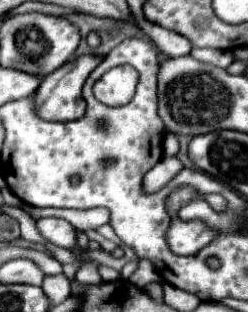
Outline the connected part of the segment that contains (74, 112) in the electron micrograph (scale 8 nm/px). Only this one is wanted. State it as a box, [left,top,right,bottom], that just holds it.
[34,55,104,121]

